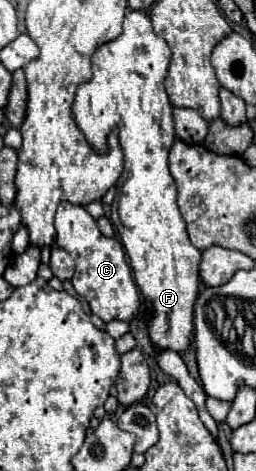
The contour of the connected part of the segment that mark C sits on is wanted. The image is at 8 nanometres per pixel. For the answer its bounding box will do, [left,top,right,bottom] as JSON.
[55,202,141,322]

